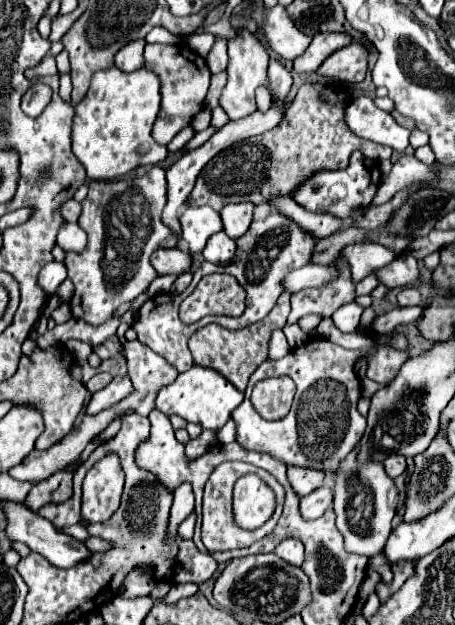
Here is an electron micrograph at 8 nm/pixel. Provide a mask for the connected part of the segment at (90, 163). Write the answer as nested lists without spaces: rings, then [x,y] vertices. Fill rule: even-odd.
[[[117,66],[93,74],[87,96],[75,104],[71,124],[73,152],[91,180],[115,180],[139,166],[155,166],[169,154],[167,146],[151,138],[151,126],[161,104],[159,76],[145,66],[135,72],[121,72]]]

